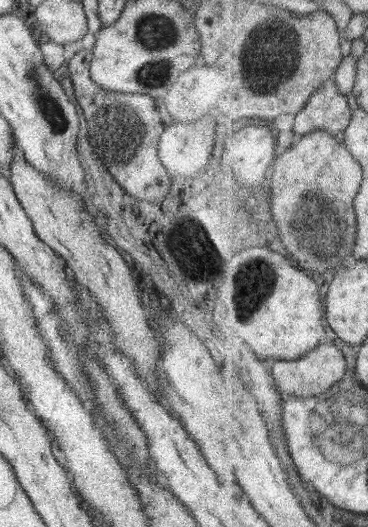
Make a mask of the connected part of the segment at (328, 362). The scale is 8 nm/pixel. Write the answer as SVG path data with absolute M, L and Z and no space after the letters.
M333 343L318 346L318 350L311 350L304 358L288 360L288 362L275 360L275 364L276 366L272 366L272 368L283 392L302 397L316 396L328 392L334 385L344 380L348 370L350 370L346 354Z

